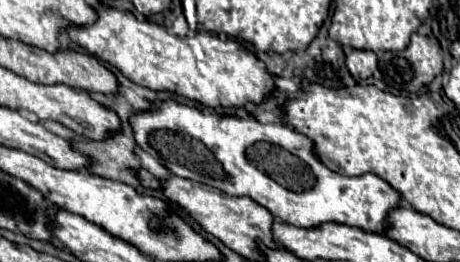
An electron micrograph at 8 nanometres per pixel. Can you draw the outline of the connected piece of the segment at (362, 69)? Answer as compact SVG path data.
M349 49L345 63L347 63L347 69L351 71L351 75L355 77L355 81L365 81L377 69L377 55L373 51Z

